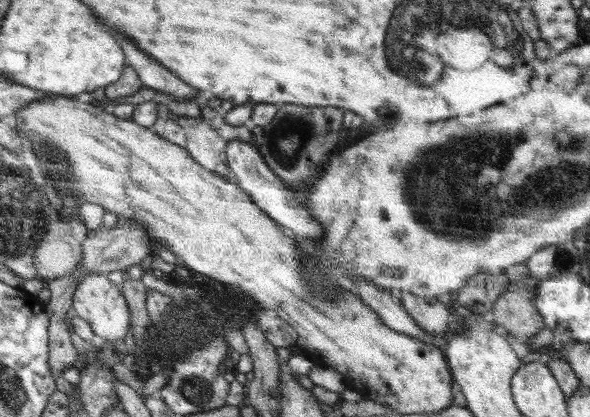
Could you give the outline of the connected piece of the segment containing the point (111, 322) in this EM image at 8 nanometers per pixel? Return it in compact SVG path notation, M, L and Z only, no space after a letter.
M90 274L81 279L82 286L78 287L73 302L73 312L92 323L94 332L109 341L124 341L130 332L132 322L131 305L127 296L112 282L108 275Z

